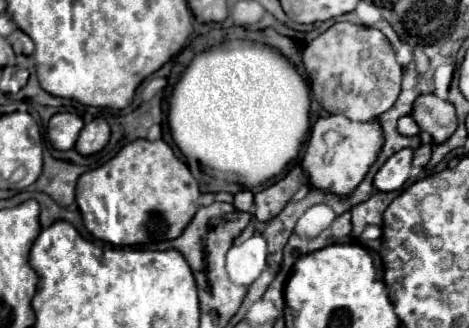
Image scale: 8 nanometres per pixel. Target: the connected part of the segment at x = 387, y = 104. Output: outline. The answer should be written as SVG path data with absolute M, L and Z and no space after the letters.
M334 23L328 31L318 35L304 49L304 67L312 85L312 97L332 115L346 115L352 121L374 121L388 111L400 95L402 67L396 61L390 41L374 27L362 27L354 23Z

